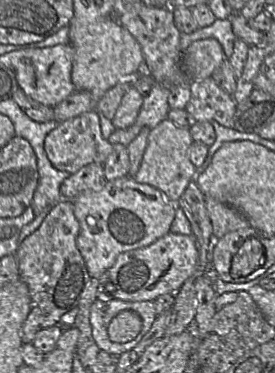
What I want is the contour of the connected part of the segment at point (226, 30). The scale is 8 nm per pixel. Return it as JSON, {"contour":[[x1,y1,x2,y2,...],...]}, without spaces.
{"contour":[[216,19,209,26,198,28,191,33,181,33,180,48,184,52,192,42,206,38,215,38,220,42,226,59,231,56,234,42,237,39,230,19]]}

